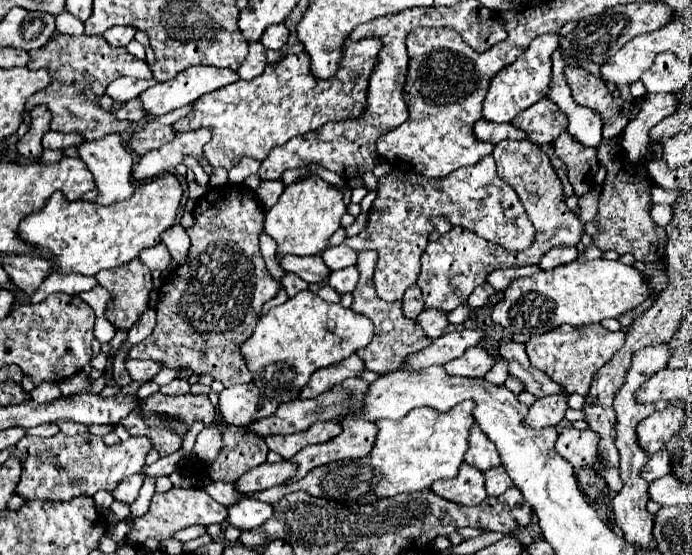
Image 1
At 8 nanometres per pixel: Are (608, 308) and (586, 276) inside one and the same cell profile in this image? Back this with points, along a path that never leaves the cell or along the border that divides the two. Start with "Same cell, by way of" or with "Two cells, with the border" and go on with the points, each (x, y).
Same cell, by way of (597, 293)

